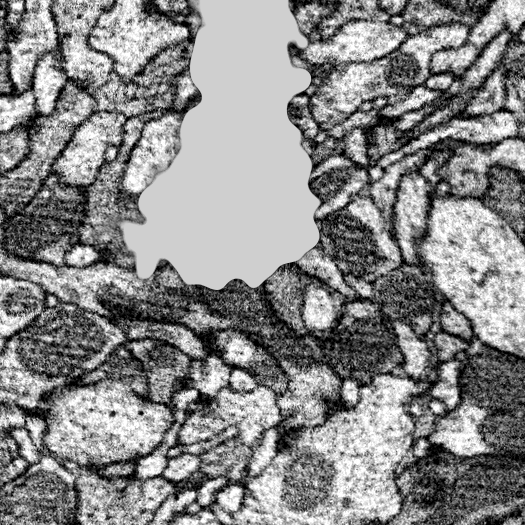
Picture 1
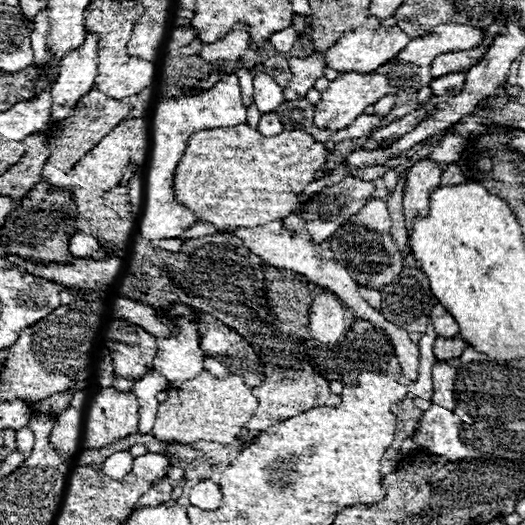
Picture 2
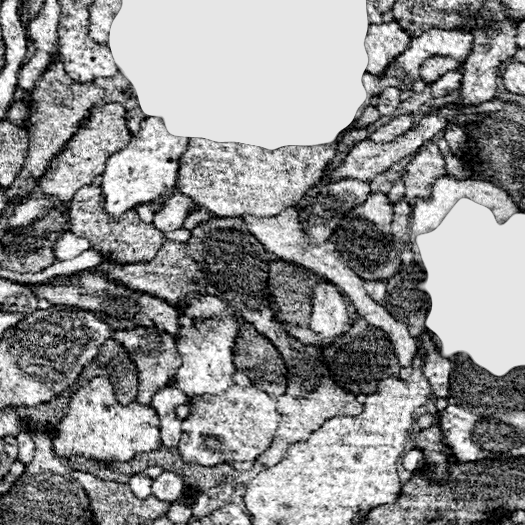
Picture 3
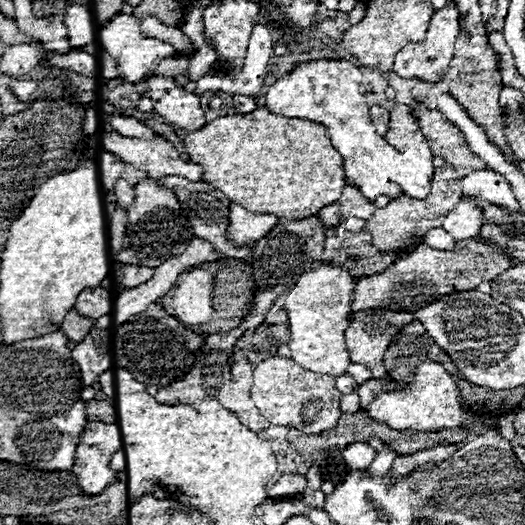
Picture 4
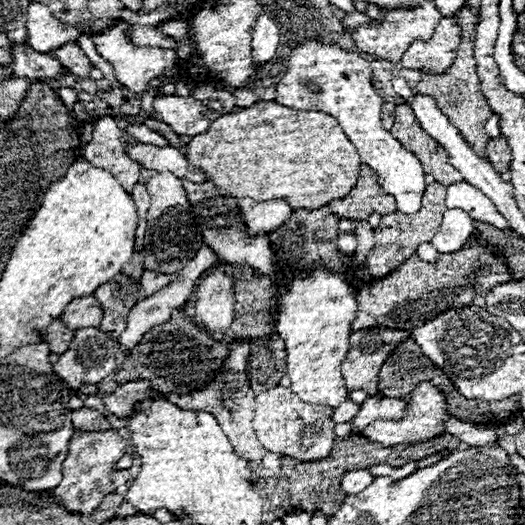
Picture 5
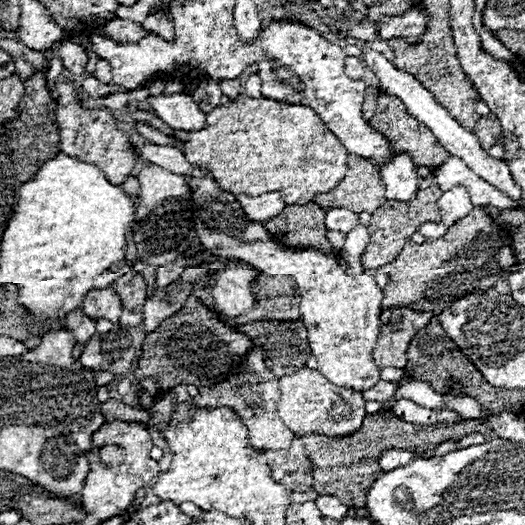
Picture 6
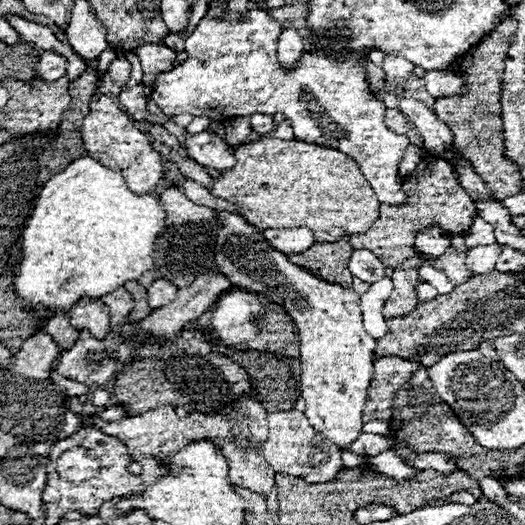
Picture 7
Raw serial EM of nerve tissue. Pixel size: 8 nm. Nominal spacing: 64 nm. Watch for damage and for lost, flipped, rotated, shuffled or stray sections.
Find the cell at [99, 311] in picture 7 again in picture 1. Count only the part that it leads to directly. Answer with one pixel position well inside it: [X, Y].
[453, 323]

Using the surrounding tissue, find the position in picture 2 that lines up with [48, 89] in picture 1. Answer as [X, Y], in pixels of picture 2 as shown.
[69, 100]

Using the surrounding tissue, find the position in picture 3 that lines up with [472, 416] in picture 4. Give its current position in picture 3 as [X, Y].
[62, 438]

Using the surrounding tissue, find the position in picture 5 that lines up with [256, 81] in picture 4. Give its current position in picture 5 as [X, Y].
[261, 80]

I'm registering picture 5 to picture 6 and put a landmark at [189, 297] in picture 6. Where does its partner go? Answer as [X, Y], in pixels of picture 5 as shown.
[173, 308]

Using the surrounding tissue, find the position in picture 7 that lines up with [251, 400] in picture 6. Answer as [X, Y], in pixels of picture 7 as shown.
[240, 432]

